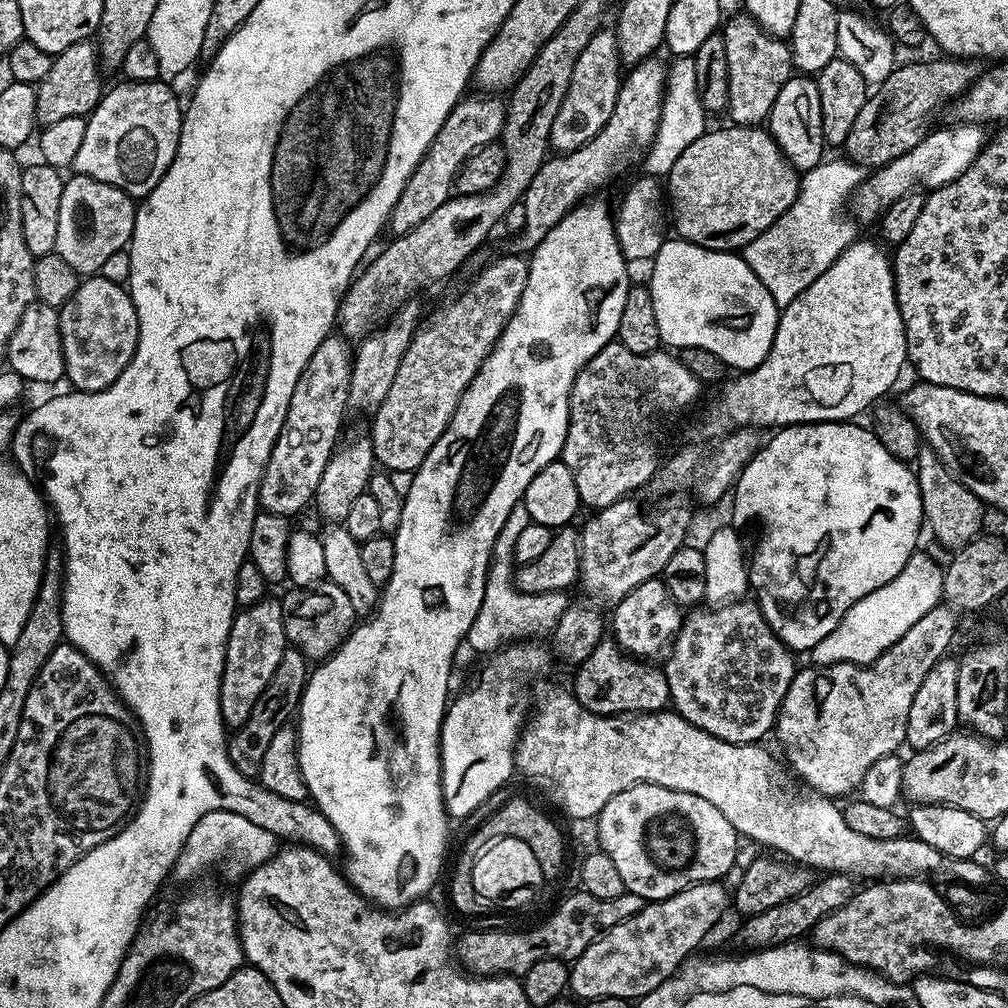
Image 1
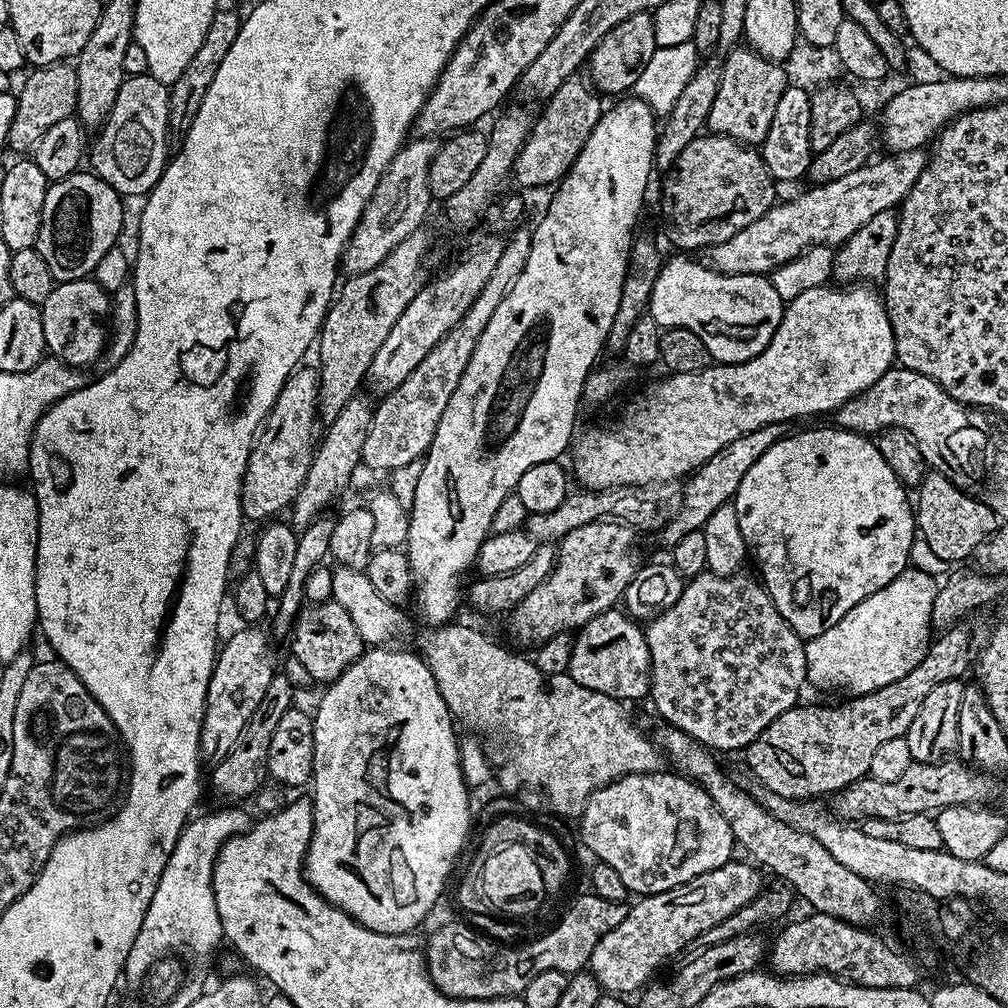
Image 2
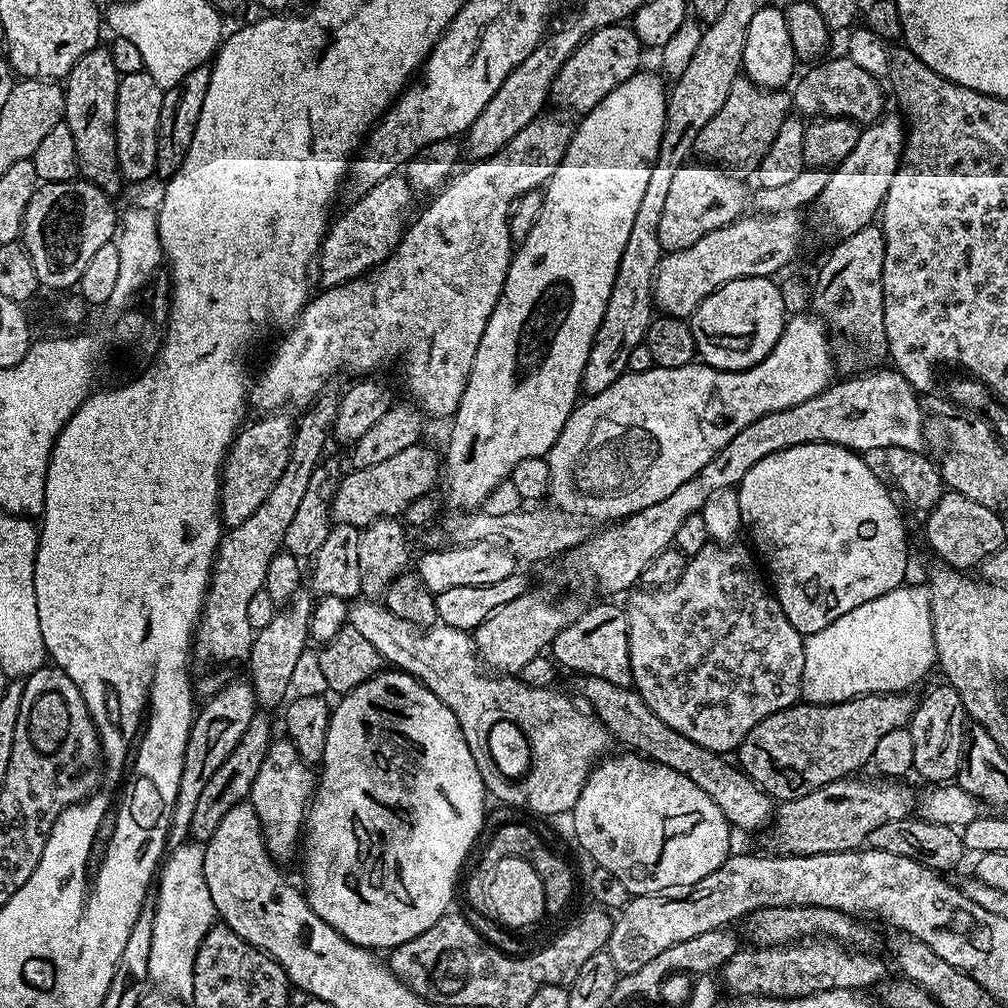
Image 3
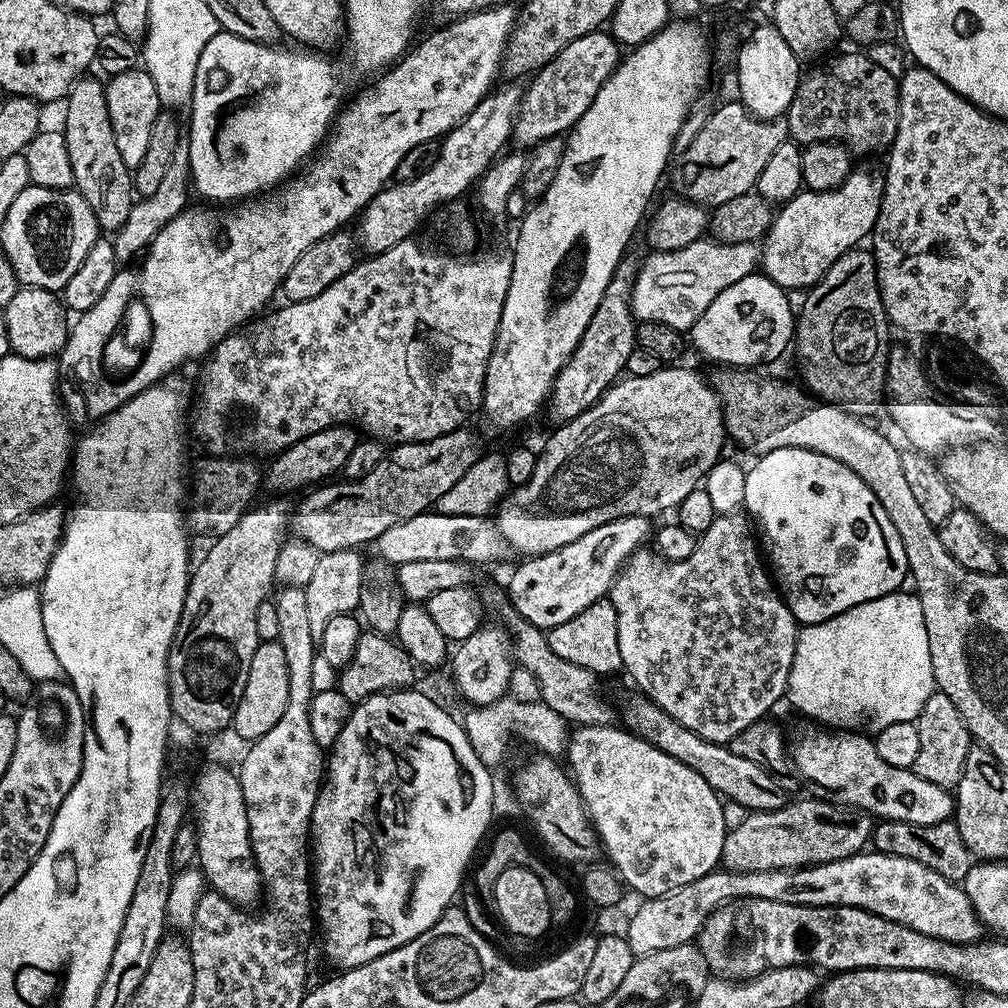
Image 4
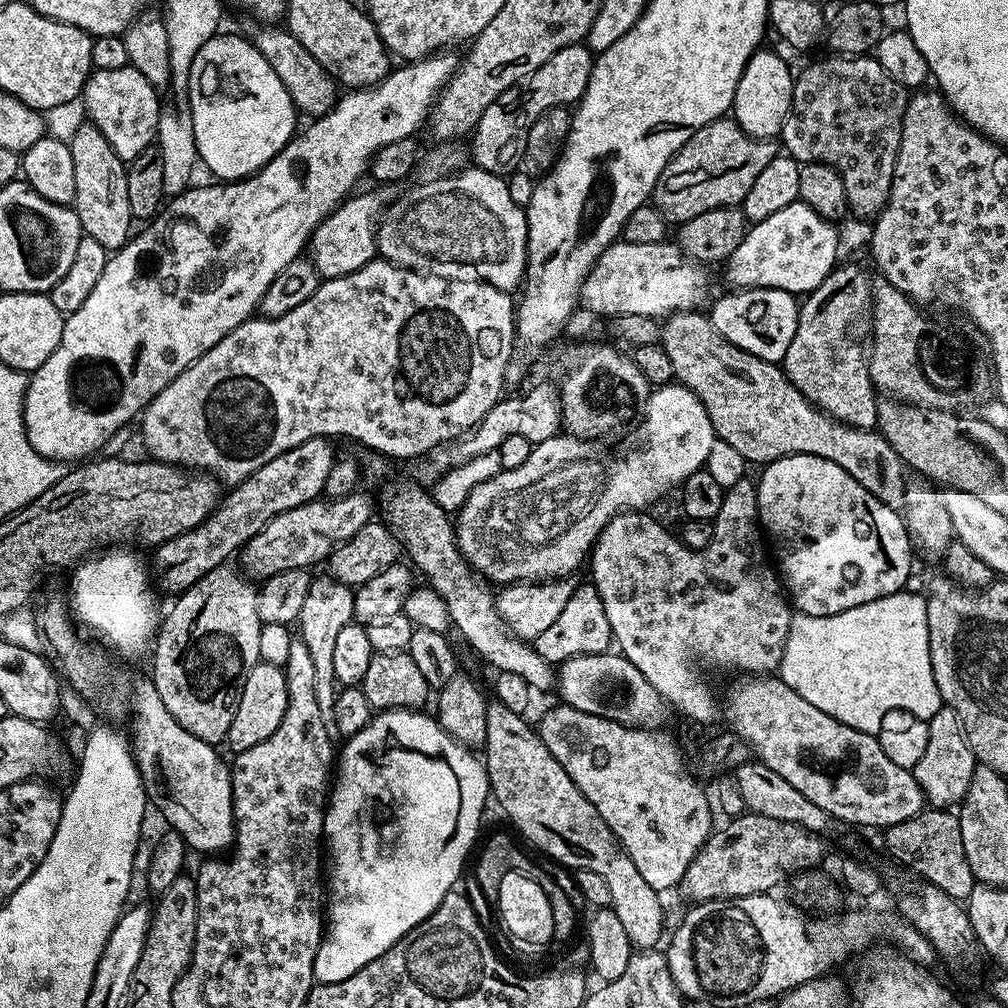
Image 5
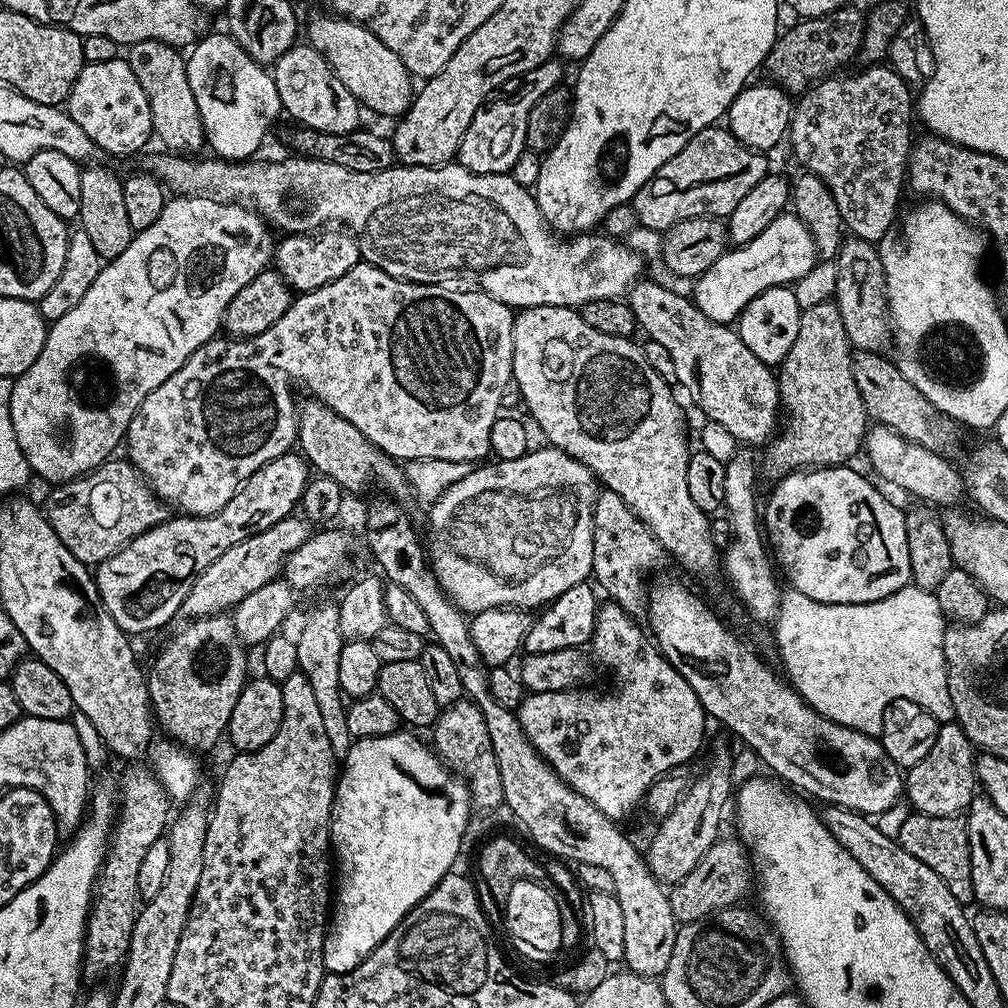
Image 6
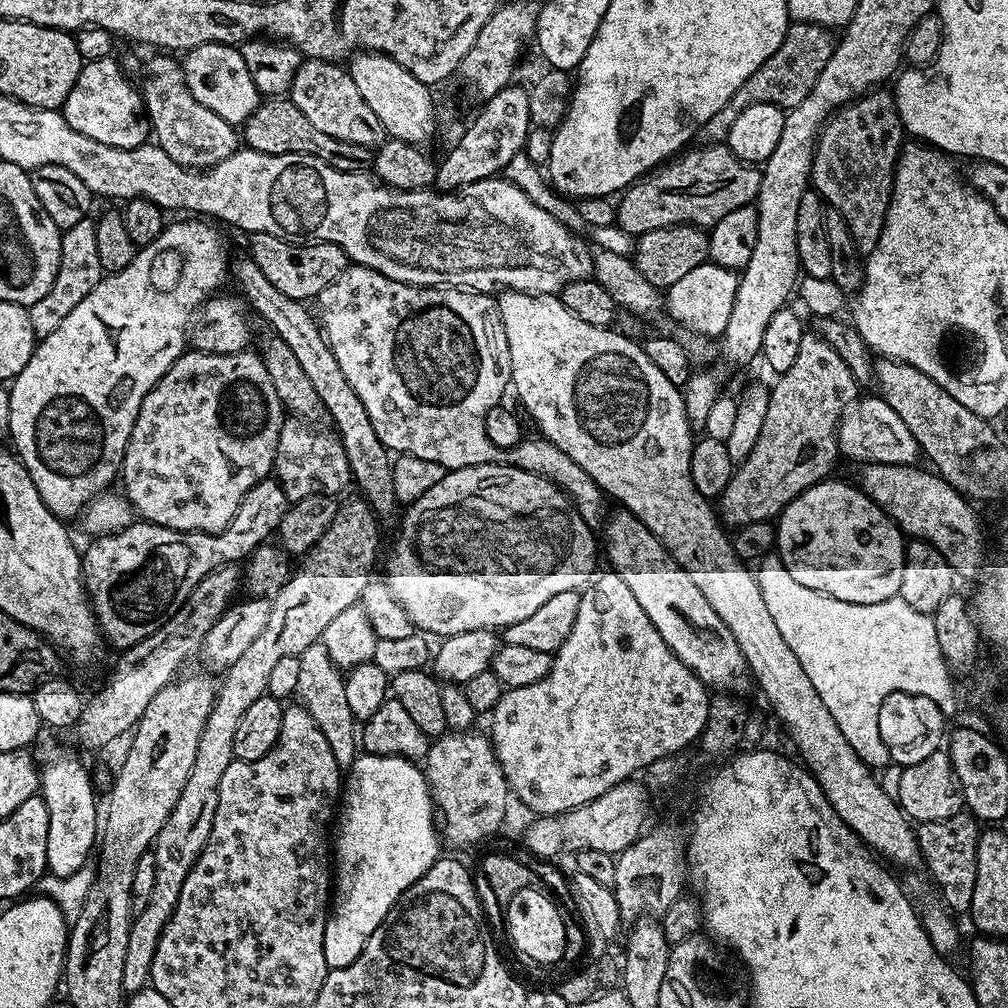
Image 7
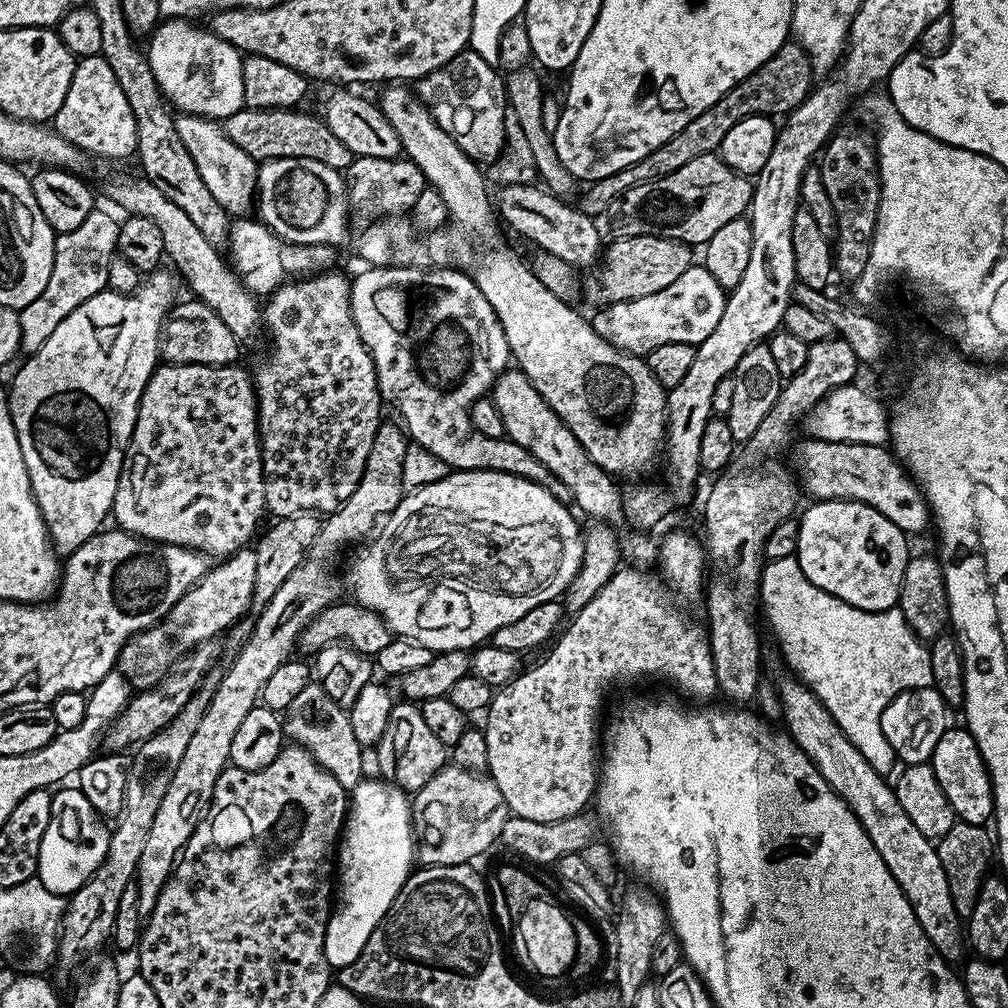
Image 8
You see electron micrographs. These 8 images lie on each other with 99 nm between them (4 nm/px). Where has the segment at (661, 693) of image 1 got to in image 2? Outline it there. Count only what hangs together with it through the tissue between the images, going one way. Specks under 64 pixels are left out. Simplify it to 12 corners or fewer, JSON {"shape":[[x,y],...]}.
{"shape":[[619,607],[575,633],[569,676],[621,702],[652,690],[644,628]]}

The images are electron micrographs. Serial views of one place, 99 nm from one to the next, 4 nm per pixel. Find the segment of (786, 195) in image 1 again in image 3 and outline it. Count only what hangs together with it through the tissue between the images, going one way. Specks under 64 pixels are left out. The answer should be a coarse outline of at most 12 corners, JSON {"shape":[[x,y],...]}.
{"shape":[[711,162],[674,174],[658,242],[686,250],[745,215],[749,189]]}

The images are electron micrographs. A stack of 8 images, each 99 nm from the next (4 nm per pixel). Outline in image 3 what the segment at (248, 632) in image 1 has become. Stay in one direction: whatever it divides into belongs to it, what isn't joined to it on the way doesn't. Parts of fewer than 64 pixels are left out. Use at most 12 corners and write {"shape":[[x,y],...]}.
{"shape":[[233,679],[203,701],[186,742],[167,847],[189,843],[202,789],[257,715]]}

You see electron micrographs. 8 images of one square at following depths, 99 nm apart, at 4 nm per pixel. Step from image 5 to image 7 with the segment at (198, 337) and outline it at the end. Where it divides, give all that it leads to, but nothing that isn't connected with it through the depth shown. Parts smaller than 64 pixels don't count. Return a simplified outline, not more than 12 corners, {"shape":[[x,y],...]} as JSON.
{"shape":[[204,218],[101,278],[8,388],[65,522],[229,275]]}

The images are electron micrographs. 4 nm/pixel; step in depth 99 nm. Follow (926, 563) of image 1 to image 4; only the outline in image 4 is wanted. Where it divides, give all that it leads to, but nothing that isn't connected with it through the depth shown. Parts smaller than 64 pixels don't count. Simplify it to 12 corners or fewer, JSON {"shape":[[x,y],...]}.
{"shape":[[897,590],[797,631],[786,693],[821,725],[915,722],[937,691]]}

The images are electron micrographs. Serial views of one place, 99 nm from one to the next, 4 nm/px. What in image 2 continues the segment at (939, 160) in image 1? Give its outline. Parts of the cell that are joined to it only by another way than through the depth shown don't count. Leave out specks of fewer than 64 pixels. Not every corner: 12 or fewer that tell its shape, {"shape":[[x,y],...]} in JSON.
{"shape":[[899,152],[809,187],[707,249],[762,276],[845,244],[903,204],[929,162]]}

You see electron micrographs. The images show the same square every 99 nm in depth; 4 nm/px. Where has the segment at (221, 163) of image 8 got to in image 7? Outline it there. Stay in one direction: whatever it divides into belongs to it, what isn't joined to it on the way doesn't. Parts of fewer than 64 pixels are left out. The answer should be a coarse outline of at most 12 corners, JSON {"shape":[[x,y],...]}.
{"shape":[[175,55],[142,64],[155,143],[203,170],[238,150],[238,132],[190,94]]}

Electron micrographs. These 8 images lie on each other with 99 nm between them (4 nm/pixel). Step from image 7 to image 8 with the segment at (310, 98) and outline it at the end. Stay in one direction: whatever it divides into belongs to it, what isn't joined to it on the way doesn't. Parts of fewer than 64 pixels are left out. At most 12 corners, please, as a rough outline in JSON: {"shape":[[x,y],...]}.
{"shape":[[319,88],[318,110],[353,157],[397,159],[397,131],[375,101]]}

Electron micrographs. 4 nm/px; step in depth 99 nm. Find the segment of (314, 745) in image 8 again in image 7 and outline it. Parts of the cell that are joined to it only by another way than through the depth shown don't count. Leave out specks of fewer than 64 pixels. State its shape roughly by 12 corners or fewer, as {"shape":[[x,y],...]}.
{"shape":[[323,642],[299,658],[295,695],[341,769],[358,755],[345,673]]}

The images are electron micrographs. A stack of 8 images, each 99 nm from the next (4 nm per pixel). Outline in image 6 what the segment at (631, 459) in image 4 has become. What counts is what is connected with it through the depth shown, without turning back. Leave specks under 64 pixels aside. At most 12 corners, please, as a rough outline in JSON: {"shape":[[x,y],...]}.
{"shape":[[561,448],[484,462],[427,509],[426,555],[539,609],[592,576],[598,481]]}

